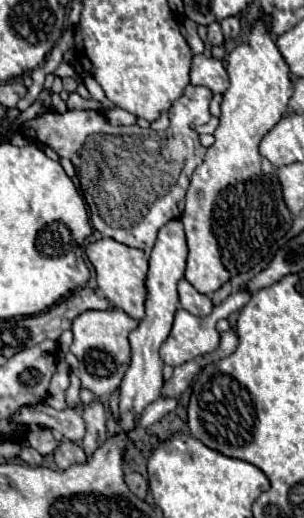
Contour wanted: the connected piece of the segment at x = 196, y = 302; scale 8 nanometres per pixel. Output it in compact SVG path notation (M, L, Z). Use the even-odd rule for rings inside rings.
M187 280L179 282L179 302L187 312L191 312L195 316L207 316L213 310L211 300L207 296L199 294Z

